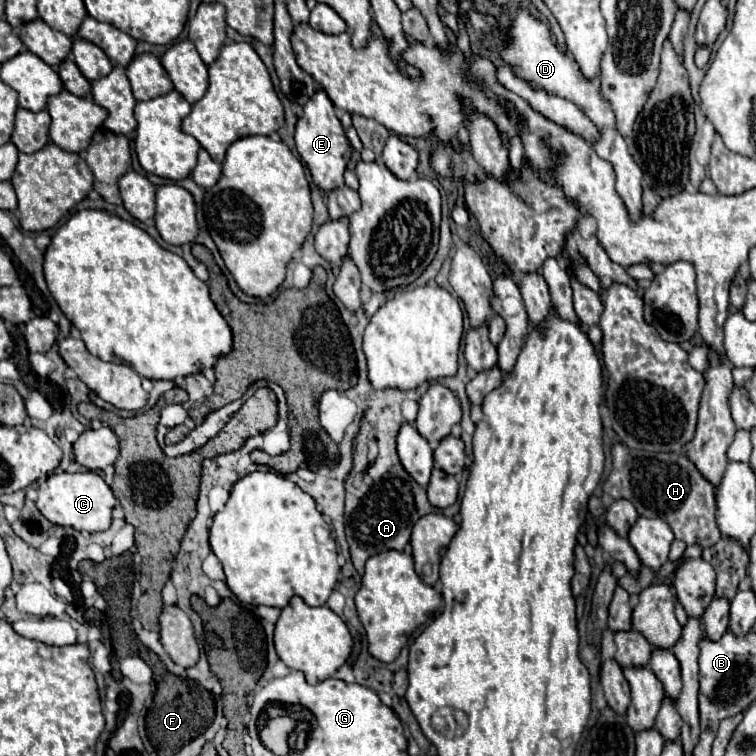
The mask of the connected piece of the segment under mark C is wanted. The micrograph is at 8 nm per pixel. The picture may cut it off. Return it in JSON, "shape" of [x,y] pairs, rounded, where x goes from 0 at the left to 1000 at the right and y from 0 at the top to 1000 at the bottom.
{"shape":[[[74,624],[50,643],[50,675],[77,696],[93,696],[106,704],[143,701],[153,659],[146,643],[127,624]]]}

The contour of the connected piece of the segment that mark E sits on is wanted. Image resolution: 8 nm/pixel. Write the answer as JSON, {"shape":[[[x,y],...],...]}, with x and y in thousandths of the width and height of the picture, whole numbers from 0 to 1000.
{"shape":[[[421,119],[405,138],[402,138],[402,148],[392,161],[392,198],[397,204],[397,209],[405,214],[413,238],[431,254],[431,249],[447,249],[447,243],[455,243],[455,225],[458,217],[463,212],[463,188],[455,177],[455,169],[450,164],[450,159],[444,156],[442,148],[442,138],[434,130],[431,119]]]}

